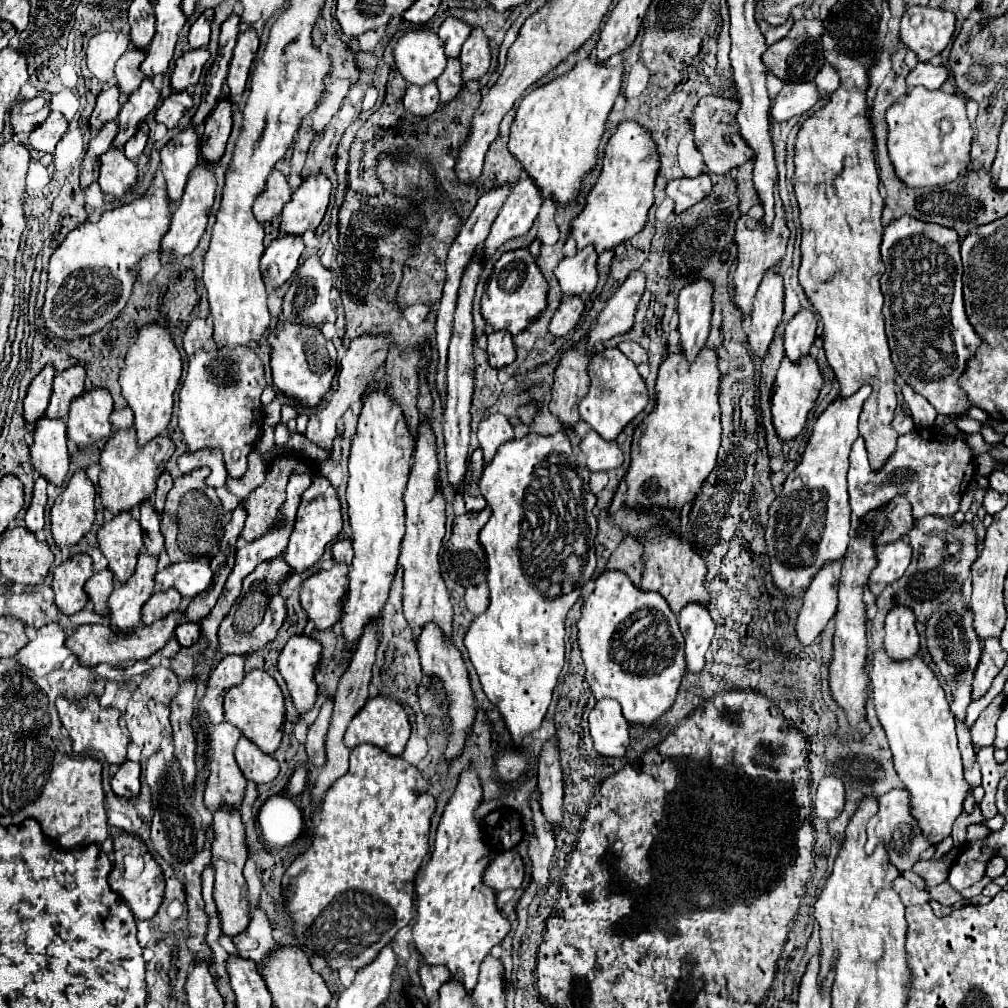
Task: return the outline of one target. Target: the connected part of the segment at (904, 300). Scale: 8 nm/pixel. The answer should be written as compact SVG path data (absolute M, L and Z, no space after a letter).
M902 216L898 220L892 220L884 228L882 262L886 266L886 272L882 276L886 336L896 372L906 380L908 386L912 386L914 392L922 394L936 408L938 414L964 416L972 408L972 404L966 398L966 392L960 388L958 380L966 372L968 360L974 358L978 344L982 344L982 338L974 332L964 308L958 232L942 228L938 224L926 224L910 216Z

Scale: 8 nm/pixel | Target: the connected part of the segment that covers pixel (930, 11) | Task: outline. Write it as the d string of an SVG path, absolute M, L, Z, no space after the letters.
M912 6L906 8L900 22L902 44L916 52L920 62L930 62L950 42L954 34L954 14L942 8Z

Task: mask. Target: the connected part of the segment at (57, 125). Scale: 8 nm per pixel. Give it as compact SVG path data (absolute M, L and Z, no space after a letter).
M50 112L50 116L34 130L30 132L30 146L38 152L54 152L58 140L68 128L68 120L60 112Z

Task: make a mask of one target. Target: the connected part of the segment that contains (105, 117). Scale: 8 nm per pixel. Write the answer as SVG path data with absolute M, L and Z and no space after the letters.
M110 86L108 90L98 94L96 108L90 116L90 130L98 132L106 122L116 120L118 112L120 112L120 92L118 86Z

